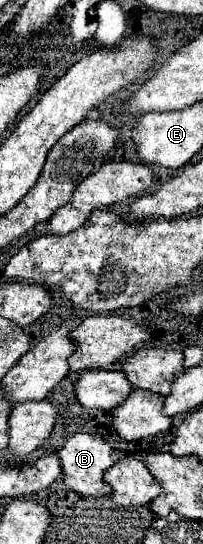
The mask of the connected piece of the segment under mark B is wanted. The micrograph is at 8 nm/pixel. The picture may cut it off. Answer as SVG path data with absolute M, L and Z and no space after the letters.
M72 435L64 447L58 451L58 457L62 461L62 475L64 475L64 485L78 493L78 495L88 495L88 497L104 497L110 495L110 485L104 483L102 475L106 471L106 467L112 467L116 457L116 451L110 447L110 443L100 437L100 435Z

